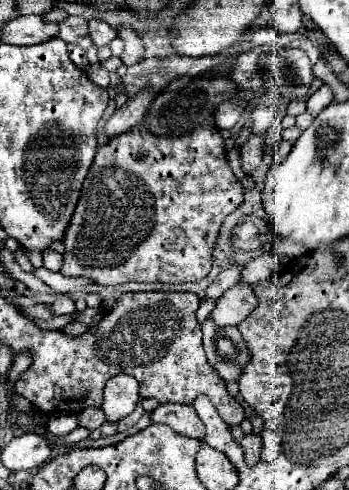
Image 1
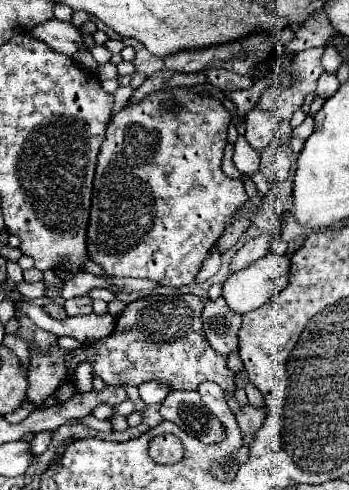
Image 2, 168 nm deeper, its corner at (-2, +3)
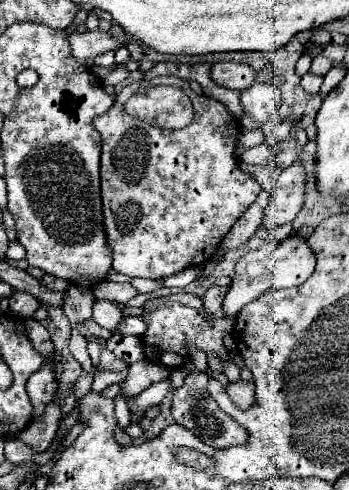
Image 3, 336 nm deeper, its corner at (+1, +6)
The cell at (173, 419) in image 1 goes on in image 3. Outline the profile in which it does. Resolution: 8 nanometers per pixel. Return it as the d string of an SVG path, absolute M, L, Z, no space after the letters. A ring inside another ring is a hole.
M205 371L191 373L185 377L185 383L175 389L173 407L171 407L175 421L179 425L187 427L189 431L193 431L203 443L207 443L211 447L227 449L233 445L245 445L245 441L249 439L249 433L241 425L237 425L237 421L233 421L225 411L221 411L219 405L213 401L213 397L209 397L209 393L205 393L207 381L209 381L209 375Z

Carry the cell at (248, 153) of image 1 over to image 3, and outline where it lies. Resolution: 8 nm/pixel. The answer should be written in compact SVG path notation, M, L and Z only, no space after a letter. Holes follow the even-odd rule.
M253 83L249 89L241 93L241 105L245 113L249 113L261 127L271 119L271 115L279 109L281 91L271 83Z

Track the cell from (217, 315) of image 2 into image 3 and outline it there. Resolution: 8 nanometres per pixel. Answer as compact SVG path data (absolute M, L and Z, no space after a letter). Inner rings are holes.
M213 285L205 297L203 297L203 303L205 303L205 309L213 315L213 317L225 317L225 313L221 311L221 303L223 303L223 297L225 293L229 291L229 287L217 287Z

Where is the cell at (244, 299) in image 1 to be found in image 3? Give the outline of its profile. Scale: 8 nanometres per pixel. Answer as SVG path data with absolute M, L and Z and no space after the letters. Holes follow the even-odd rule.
M287 237L283 243L265 243L263 247L259 247L257 251L249 251L239 263L237 263L237 271L231 283L231 289L227 293L227 297L223 299L223 313L227 313L229 317L235 317L243 305L247 305L249 301L255 301L255 297L259 297L265 289L269 287L297 287L301 283L305 283L313 269L315 269L315 257L313 251L307 247L307 239L303 237Z

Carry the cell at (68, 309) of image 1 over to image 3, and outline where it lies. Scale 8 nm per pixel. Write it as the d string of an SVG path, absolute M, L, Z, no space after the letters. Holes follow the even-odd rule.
M13 291L13 293L11 293L11 297L9 297L9 309L11 309L13 313L17 313L17 315L25 317L25 319L33 317L33 313L35 313L35 309L37 309L37 307L39 307L37 299L35 299L33 295L29 295L29 293Z

